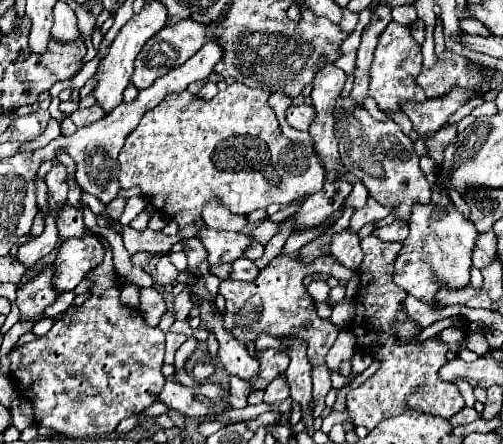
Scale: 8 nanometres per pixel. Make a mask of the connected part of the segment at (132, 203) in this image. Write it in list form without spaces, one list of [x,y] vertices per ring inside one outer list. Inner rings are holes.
[[[129,197],[127,199],[127,205],[125,205],[125,213],[119,217],[119,221],[123,223],[123,225],[129,225],[143,209],[145,209],[145,205],[147,205],[147,199],[145,197]]]

